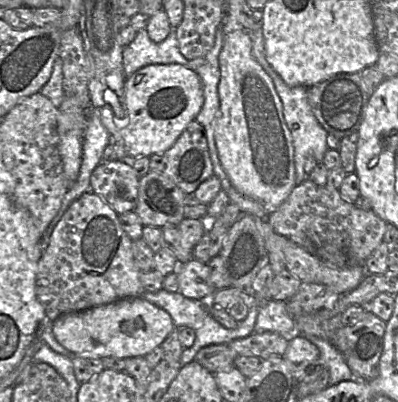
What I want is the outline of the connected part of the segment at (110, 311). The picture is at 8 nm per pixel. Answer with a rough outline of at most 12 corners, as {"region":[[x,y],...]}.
{"region":[[125,298],[50,322],[75,356],[145,356],[175,329]]}

